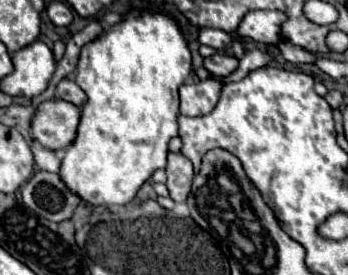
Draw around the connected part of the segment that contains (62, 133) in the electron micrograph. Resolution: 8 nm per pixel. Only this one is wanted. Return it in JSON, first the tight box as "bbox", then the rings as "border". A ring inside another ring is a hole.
{"bbox":[31,100,81,150],"border":[[[47,100],[31,118],[31,136],[49,150],[67,148],[75,140],[81,110],[65,100]]]}

